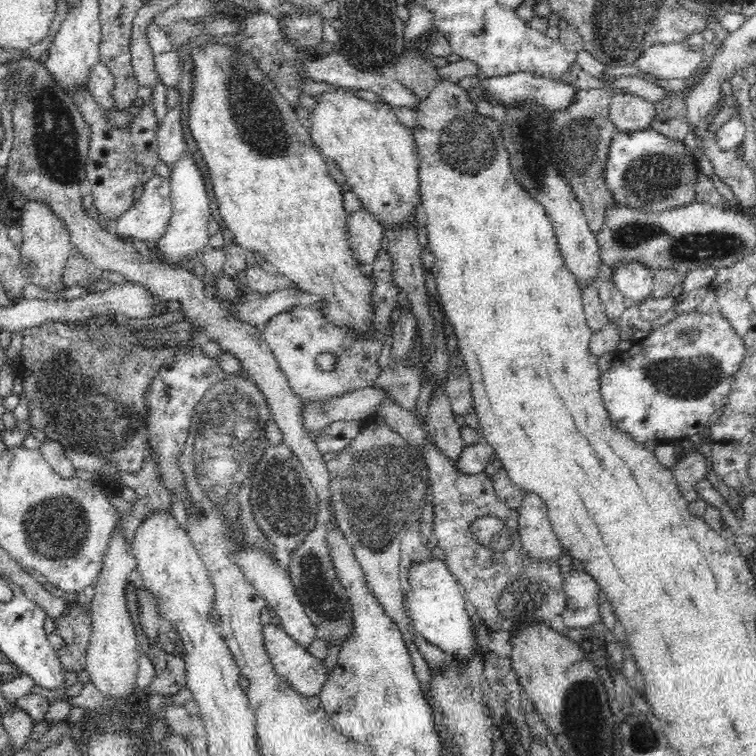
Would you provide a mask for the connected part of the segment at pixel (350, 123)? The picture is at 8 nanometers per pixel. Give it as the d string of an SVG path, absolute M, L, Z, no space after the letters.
M336 88L336 90L332 90L332 92L324 92L324 94L320 94L320 96L316 96L318 98L318 104L312 108L312 118L310 119L310 132L312 132L312 141L316 146L316 149L320 152L320 155L325 160L333 161L344 174L344 178L346 179L346 183L349 184L352 189L351 191L356 193L362 201L361 206L364 209L373 211L375 215L379 219L381 219L382 226L385 229L389 229L390 227L401 227L402 225L410 225L410 227L416 227L418 229L418 212L421 211L421 197L420 197L420 182L419 182L419 161L415 146L415 139L413 136L413 131L411 129L406 128L404 124L400 124L397 116L394 114L392 107L387 103L374 103L362 100L362 98L358 96L352 96L350 92L344 88Z

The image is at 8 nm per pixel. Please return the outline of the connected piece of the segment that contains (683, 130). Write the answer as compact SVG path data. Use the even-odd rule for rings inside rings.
M706 63L702 64L697 70L697 77L692 87L682 92L674 92L675 95L660 99L655 104L656 111L654 119L649 128L663 134L666 139L670 138L673 141L684 141L687 134L690 133L687 125L687 104L685 96L694 88L694 86L702 82L704 74L706 74Z

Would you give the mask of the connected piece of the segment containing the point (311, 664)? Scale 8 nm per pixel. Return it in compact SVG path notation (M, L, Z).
M274 624L266 625L263 635L265 636L266 652L270 656L271 664L276 673L284 681L290 683L295 688L295 692L300 694L300 696L306 698L319 696L326 682L326 674L328 674L325 662L309 654L306 648L300 646L294 638L291 638L284 630L281 630L280 626Z

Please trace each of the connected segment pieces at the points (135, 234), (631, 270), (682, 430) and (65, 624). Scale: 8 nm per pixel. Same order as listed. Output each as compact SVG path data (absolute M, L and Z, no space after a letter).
M154 175L144 183L144 192L120 218L113 231L124 242L152 244L166 234L173 213L170 180Z
M624 260L615 264L611 279L628 304L639 304L650 298L654 270L637 260Z
M715 308L708 314L698 314L697 309L680 311L673 320L654 329L647 337L636 339L629 350L615 353L610 368L601 376L601 398L613 425L632 435L634 441L675 442L700 434L706 422L710 422L710 416L725 406L745 352L744 341L721 311Z
M78 602L71 604L68 610L63 614L62 617L56 619L56 630L55 634L58 634L61 638L64 638L66 642L66 648L64 650L58 650L59 662L65 671L75 671L80 673L86 666L87 648L89 647L91 638L91 612L85 613L83 608L86 606L80 606Z

